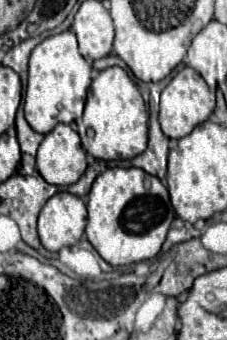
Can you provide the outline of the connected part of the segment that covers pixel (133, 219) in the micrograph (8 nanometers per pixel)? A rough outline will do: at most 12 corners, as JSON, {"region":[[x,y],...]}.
{"region":[[113,167],[87,239],[113,267],[153,259],[175,219],[165,185]]}

